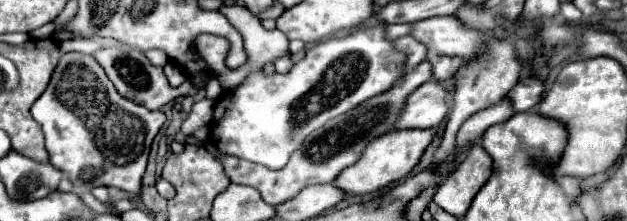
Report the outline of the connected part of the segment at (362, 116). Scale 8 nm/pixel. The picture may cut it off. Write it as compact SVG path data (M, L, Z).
M422 61L414 71L404 73L404 77L388 93L382 93L382 95L376 95L376 97L364 101L356 109L352 109L340 117L330 119L324 127L310 133L304 139L304 143L300 145L300 149L296 149L290 155L290 161L286 163L284 169L274 171L274 169L268 169L264 165L256 165L252 161L238 159L234 155L224 155L220 151L218 151L216 159L220 161L220 165L224 167L224 173L230 177L232 183L250 185L262 193L262 199L268 205L278 205L280 201L292 199L304 185L332 183L342 169L356 163L360 159L360 153L364 151L364 145L368 145L368 141L392 131L396 117L398 117L400 109L404 107L404 97L408 97L408 93L412 93L412 89L420 87L430 77L432 77L430 65L428 65L428 61Z

